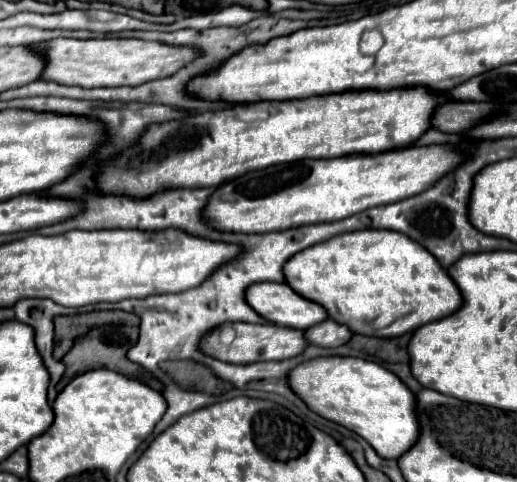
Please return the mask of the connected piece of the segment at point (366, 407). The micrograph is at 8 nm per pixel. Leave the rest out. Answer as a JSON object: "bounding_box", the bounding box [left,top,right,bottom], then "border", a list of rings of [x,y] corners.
{"bounding_box":[290,356,420,460],"border":[[[328,356],[302,362],[290,372],[292,390],[316,414],[360,434],[382,458],[398,460],[420,436],[416,394],[388,368],[352,356]]]}

